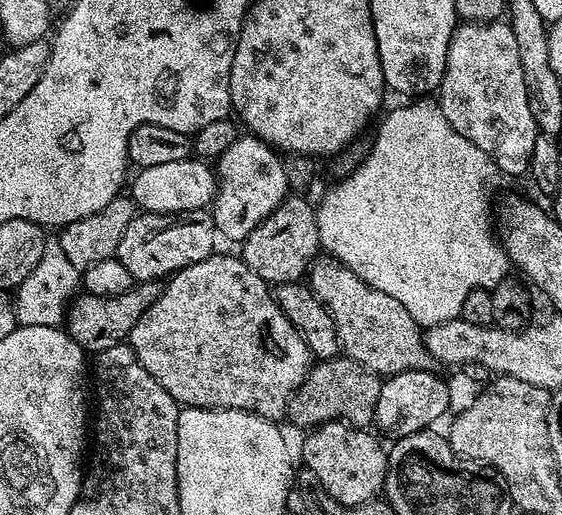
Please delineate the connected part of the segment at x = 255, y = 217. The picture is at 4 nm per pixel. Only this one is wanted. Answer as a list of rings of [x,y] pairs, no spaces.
[[[266,145],[242,146],[235,146],[218,156],[216,194],[212,200],[212,218],[217,234],[235,241],[246,239],[248,233],[259,227],[288,195],[286,165],[279,152]]]

